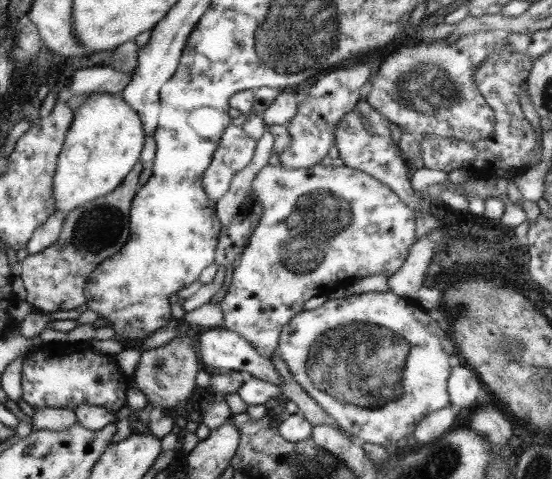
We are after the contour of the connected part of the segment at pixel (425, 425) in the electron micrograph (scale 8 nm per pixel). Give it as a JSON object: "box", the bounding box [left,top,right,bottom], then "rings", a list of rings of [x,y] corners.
{"box":[411,405,457,445],"rings":[[[448,405],[424,416],[414,426],[413,432],[411,433],[417,445],[428,443],[450,430],[454,423],[454,417],[457,415],[457,411],[457,408]]]}

